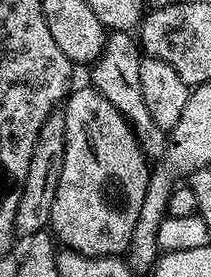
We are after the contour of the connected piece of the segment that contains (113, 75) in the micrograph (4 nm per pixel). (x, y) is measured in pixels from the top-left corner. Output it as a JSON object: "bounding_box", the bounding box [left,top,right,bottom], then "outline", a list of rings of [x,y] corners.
{"bounding_box":[92,31,168,161],"outline":[[[110,31],[107,34],[104,49],[92,64],[92,86],[130,122],[145,155],[158,161],[163,158],[168,135],[158,128],[156,121],[152,121],[152,113],[148,113],[148,105],[144,105],[144,93],[140,93],[140,65],[144,55],[140,50],[139,40],[132,36],[130,31]]]}

